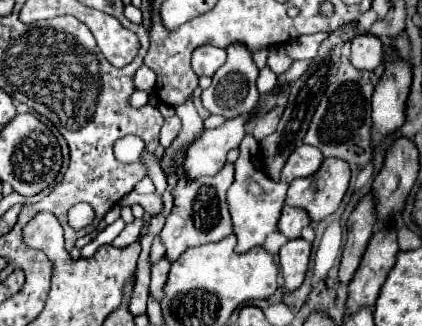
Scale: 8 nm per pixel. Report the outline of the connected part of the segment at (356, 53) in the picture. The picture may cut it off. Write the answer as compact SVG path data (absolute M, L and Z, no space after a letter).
M356 36L352 38L350 62L360 70L374 70L380 66L384 56L382 42L376 36Z

